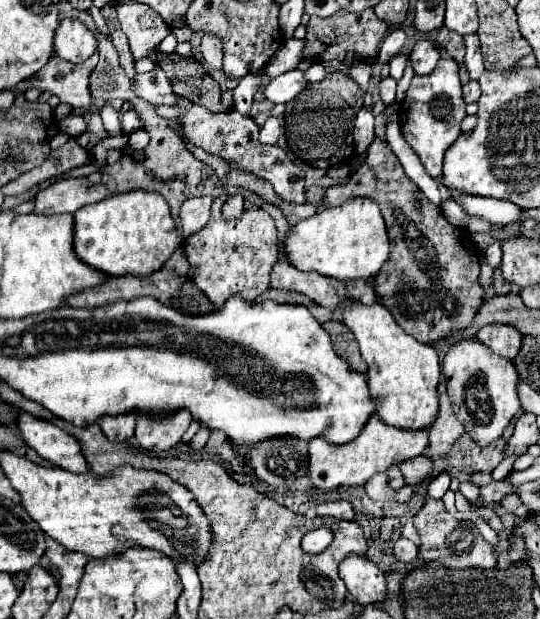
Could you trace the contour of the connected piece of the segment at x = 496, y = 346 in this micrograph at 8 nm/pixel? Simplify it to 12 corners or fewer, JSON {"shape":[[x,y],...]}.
{"shape":[[485,324],[475,338],[513,360],[523,336],[507,324]]}

